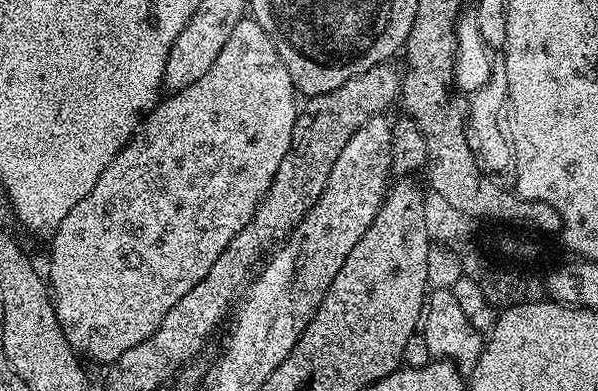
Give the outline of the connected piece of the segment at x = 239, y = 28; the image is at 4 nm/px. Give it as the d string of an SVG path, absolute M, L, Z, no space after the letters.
M242 18L235 26L235 30L231 30L231 38L223 42L223 50L219 50L219 58L211 62L211 70L207 70L203 78L191 82L191 86L166 95L166 100L162 99L142 119L137 131L126 142L119 155L109 163L107 170L103 170L103 174L99 174L99 182L95 182L95 190L91 190L91 194L87 194L83 202L71 206L67 218L63 218L63 222L59 222L59 226L51 234L53 245L49 248L47 283L53 297L53 309L57 321L61 323L61 333L65 336L65 340L73 351L84 357L86 361L89 359L102 366L111 365L124 352L131 350L131 346L139 346L139 342L151 338L163 322L167 310L171 310L171 306L175 306L175 302L179 302L179 298L183 298L183 294L187 294L187 290L191 290L191 286L195 286L195 282L199 282L203 274L211 270L211 266L215 266L215 258L219 258L219 254L227 250L227 242L231 242L231 238L235 238L235 234L239 234L239 230L243 230L243 226L251 222L259 202L268 194L271 182L275 178L275 170L279 170L279 162L283 162L291 146L299 104L292 99L291 74L287 74L287 66L283 66L283 58L279 58L272 42L266 41L265 36L262 35L263 31L263 26L259 26L257 20Z

